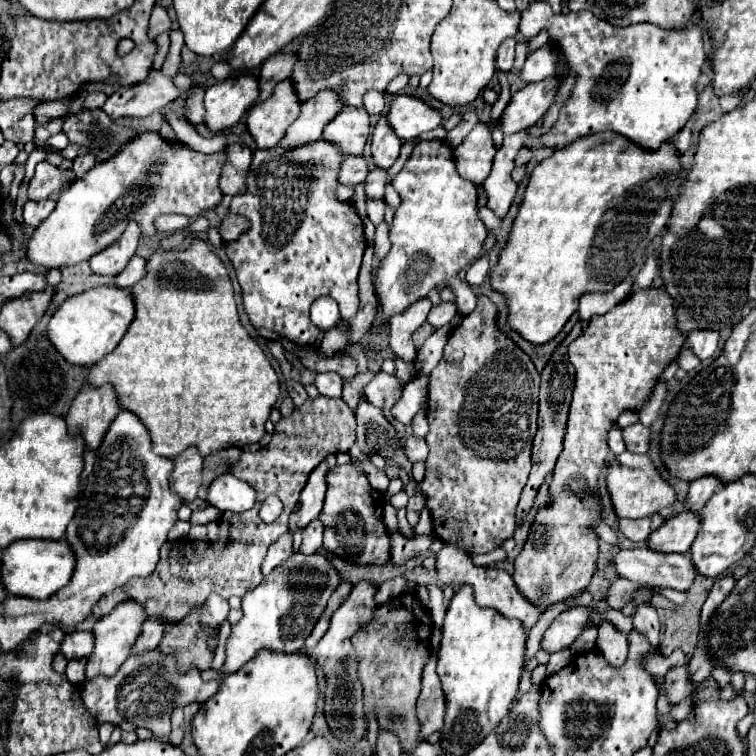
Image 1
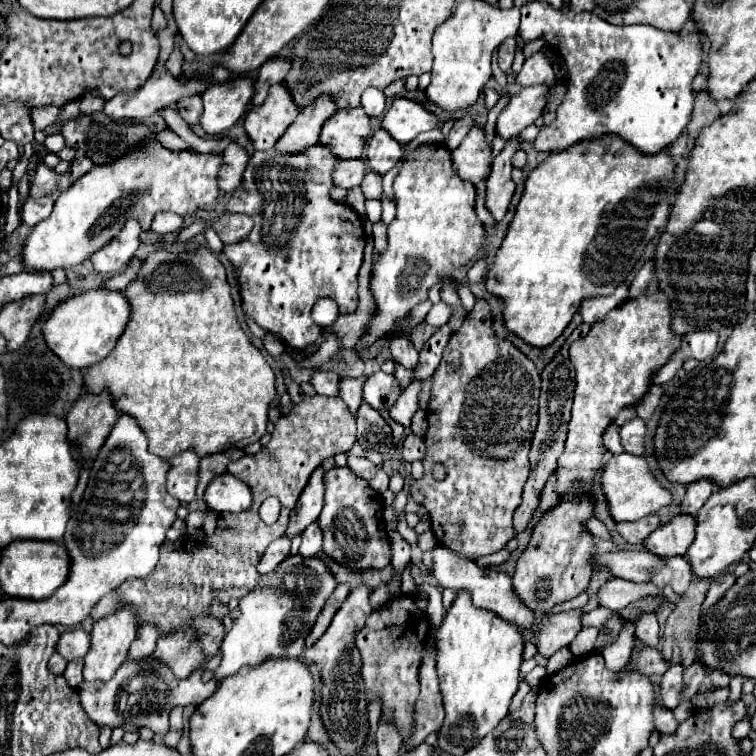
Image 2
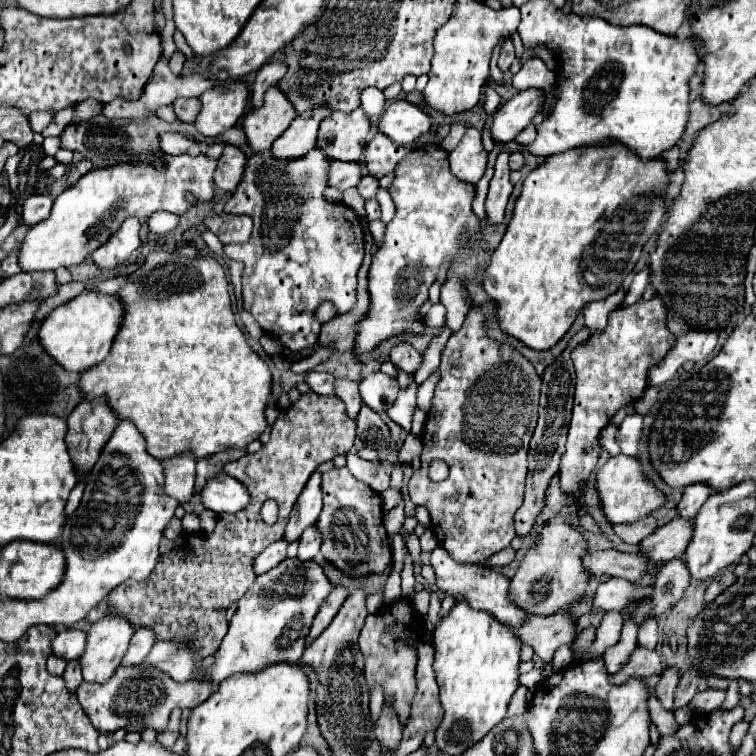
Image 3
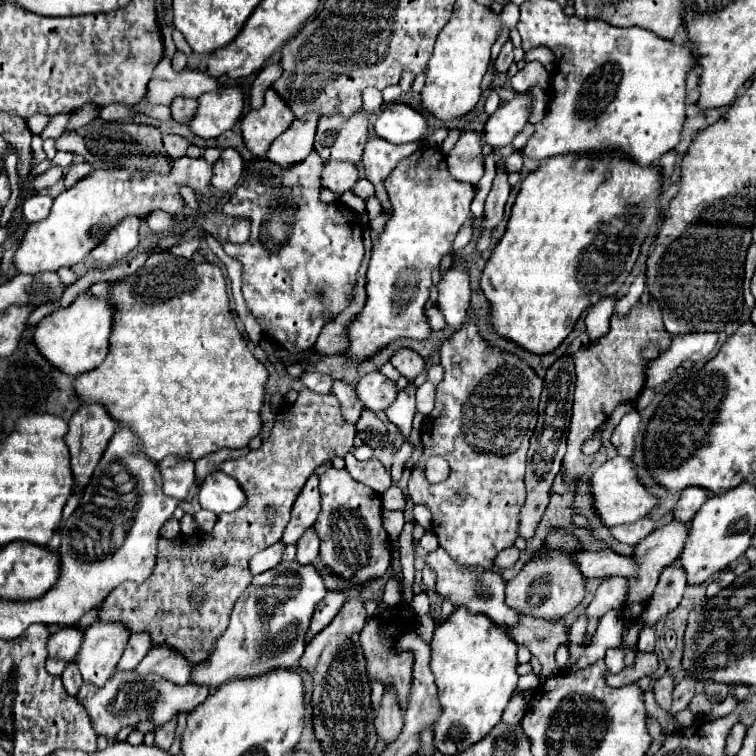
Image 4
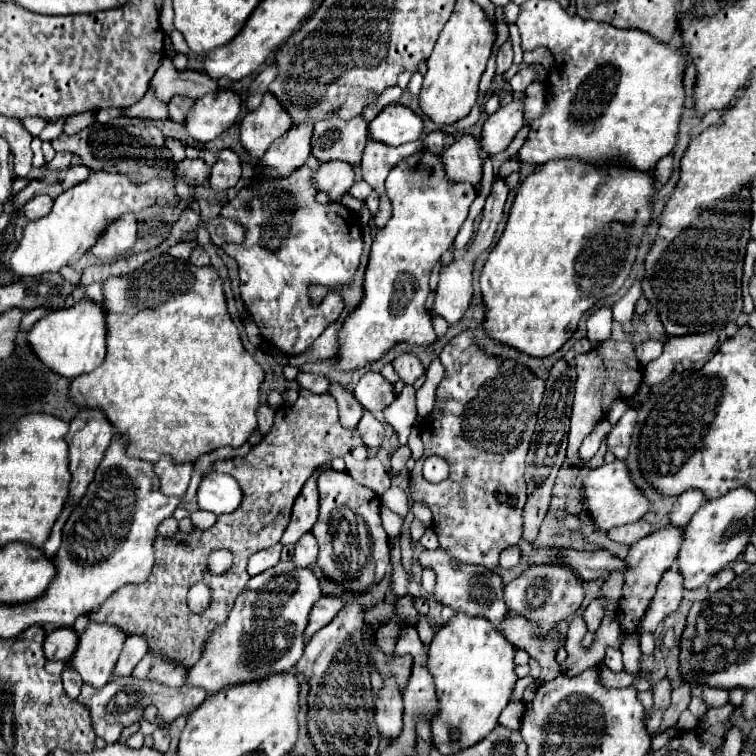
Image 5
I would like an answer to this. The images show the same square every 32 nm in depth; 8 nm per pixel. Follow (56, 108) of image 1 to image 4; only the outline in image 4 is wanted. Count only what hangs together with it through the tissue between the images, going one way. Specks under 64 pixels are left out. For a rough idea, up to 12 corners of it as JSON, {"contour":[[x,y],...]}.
{"contour":[[42,114],[26,118],[32,134],[40,134],[50,122]]}

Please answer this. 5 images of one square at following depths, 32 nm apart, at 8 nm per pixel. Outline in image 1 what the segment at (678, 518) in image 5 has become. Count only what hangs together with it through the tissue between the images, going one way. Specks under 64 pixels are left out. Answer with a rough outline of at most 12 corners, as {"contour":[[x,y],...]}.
{"contour":[[712,476],[694,480],[686,496],[686,508],[700,512],[720,486]]}

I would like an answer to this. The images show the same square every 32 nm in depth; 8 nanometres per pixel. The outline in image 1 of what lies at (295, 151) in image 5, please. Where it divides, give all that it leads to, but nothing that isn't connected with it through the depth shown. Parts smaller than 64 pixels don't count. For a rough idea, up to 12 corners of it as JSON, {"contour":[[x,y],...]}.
{"contour":[[320,90],[282,138],[282,148],[320,140],[342,110],[336,90]]}

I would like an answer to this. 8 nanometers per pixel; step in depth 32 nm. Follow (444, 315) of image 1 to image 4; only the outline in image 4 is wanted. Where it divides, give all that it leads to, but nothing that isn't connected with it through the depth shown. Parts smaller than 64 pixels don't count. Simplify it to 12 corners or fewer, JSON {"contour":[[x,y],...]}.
{"contour":[[436,304],[426,312],[434,330],[446,328],[444,314]]}

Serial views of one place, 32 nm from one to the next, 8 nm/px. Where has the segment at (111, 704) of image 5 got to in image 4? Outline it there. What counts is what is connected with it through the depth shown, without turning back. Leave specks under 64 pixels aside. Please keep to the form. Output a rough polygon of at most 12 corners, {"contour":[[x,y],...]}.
{"contour":[[136,670],[104,686],[84,682],[76,698],[94,730],[112,740],[148,720],[174,712],[210,694],[192,682],[168,684]]}

